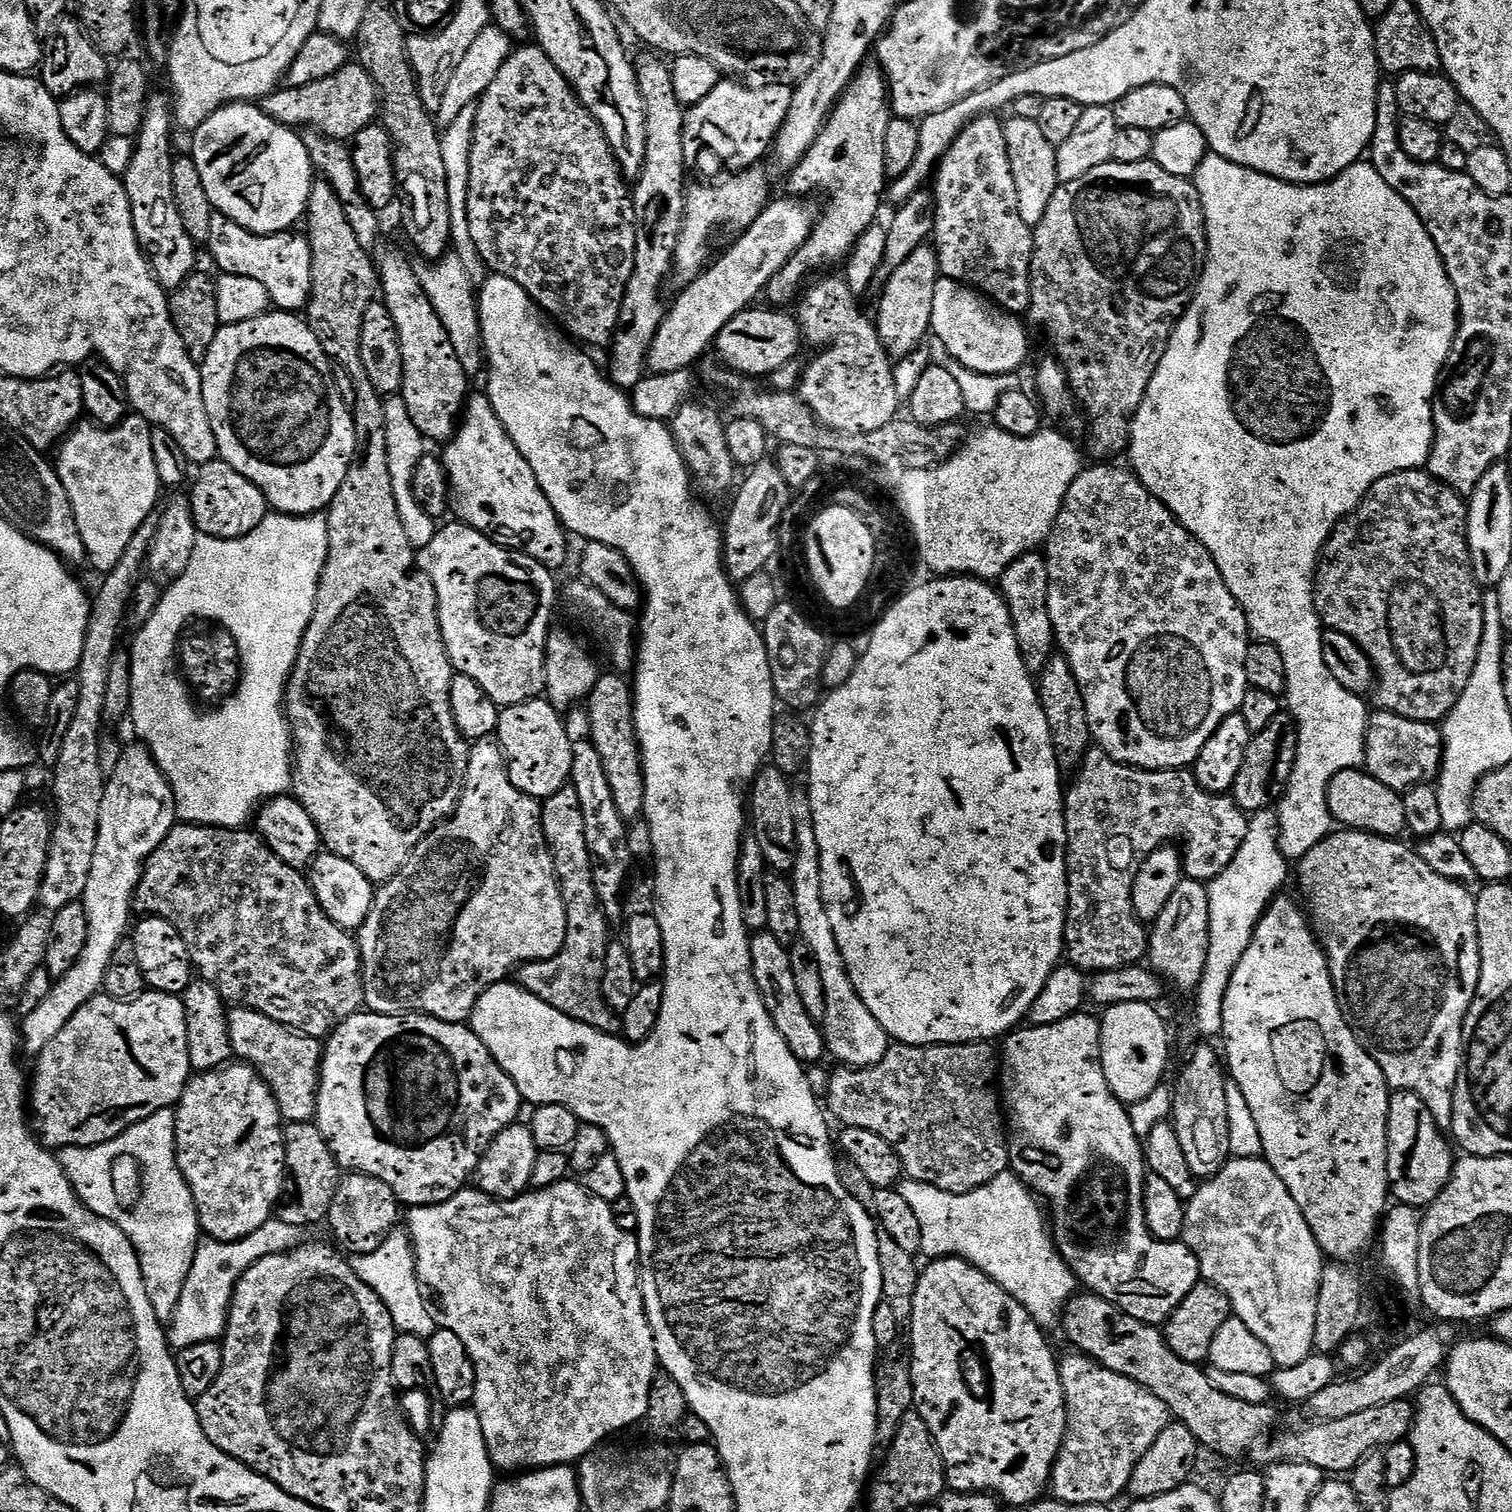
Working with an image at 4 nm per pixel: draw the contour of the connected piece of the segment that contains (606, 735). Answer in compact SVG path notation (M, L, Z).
M601 675L586 701L586 711L592 727L592 741L602 758L614 802L618 805L618 814L631 822L644 815L644 761L640 759L640 740L636 736L636 697L633 685L629 681L627 684L623 675L613 675Z

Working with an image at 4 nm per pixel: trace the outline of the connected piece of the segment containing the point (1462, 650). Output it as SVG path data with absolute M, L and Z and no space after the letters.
M1411 468L1405 472L1395 472L1378 482L1360 501L1349 516L1344 517L1336 529L1328 535L1316 565L1314 587L1312 589L1312 603L1316 606L1316 613L1320 616L1320 623L1325 629L1346 634L1346 638L1354 638L1358 646L1370 658L1372 667L1376 669L1374 681L1374 697L1377 709L1393 712L1411 720L1427 720L1440 722L1451 712L1458 698L1466 690L1466 682L1470 682L1470 674L1476 665L1478 650L1482 646L1482 634L1486 617L1484 617L1484 596L1480 584L1474 574L1474 566L1470 558L1468 545L1468 506L1465 497L1446 486L1438 478L1434 478L1426 470Z

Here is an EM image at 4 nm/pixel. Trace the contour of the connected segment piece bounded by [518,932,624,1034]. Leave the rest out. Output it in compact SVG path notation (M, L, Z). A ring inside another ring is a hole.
M596 932L596 948L580 948L580 940L572 940L572 948L568 948L568 952L523 965L518 972L518 983L542 1002L554 1006L554 1010L586 1026L609 1034L623 1033L623 1019L613 1013L604 999L604 960L608 946L600 944L600 932Z

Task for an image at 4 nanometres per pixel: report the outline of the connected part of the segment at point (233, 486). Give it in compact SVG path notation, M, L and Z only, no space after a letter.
M219 458L199 467L198 478L188 498L188 505L199 535L217 540L237 540L252 533L270 512L270 505L258 486L238 474L229 463Z

